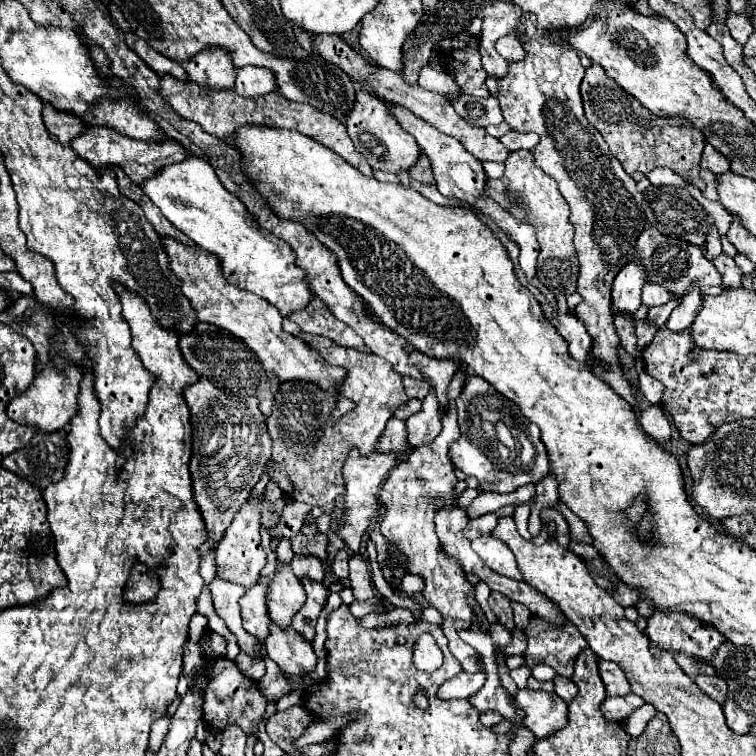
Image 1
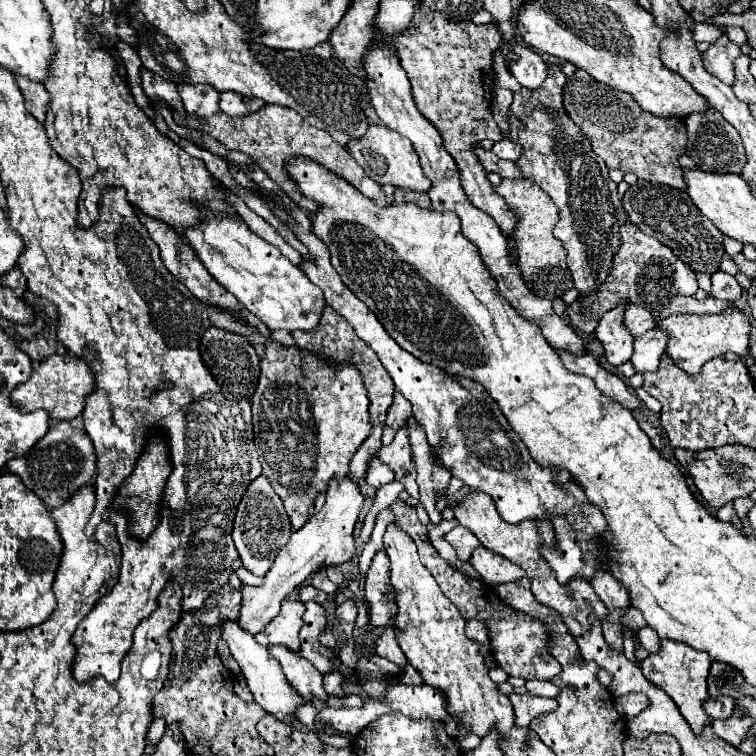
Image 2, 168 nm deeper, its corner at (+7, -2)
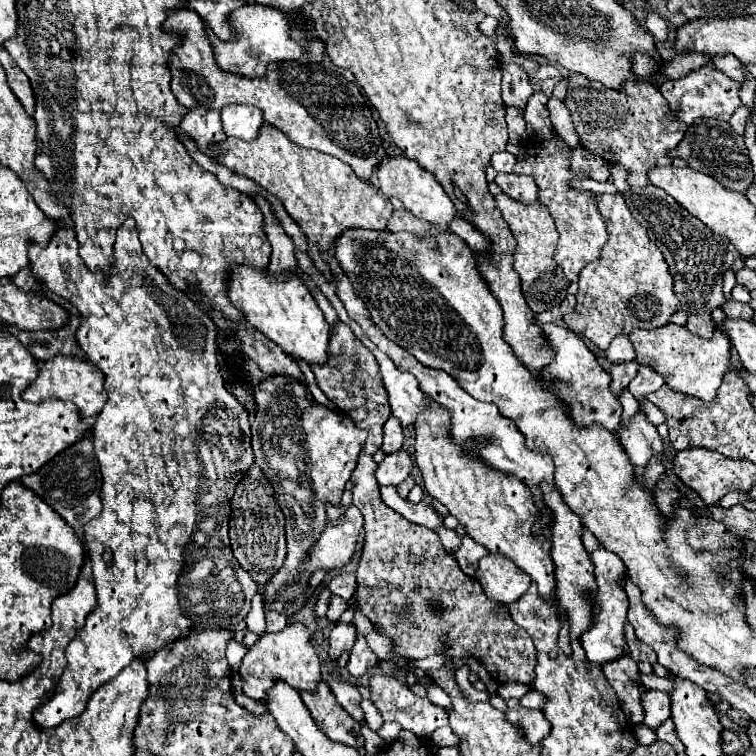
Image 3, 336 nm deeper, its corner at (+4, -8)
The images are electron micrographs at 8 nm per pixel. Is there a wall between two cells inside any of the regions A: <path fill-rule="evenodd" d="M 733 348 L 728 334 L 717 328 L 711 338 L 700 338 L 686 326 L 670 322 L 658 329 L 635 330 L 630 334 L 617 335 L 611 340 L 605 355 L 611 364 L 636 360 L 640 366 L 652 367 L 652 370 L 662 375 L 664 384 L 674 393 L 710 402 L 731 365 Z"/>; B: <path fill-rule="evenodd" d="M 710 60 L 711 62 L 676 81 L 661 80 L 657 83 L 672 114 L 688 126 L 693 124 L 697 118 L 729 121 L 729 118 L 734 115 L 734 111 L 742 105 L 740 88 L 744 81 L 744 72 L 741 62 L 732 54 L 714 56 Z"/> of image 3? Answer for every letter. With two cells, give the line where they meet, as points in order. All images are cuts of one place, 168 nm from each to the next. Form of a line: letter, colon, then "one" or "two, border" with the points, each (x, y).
A: two, border (630, 334), (629, 337), (635, 350), (636, 359)
B: two, border (711, 62), (726, 73), (740, 84)

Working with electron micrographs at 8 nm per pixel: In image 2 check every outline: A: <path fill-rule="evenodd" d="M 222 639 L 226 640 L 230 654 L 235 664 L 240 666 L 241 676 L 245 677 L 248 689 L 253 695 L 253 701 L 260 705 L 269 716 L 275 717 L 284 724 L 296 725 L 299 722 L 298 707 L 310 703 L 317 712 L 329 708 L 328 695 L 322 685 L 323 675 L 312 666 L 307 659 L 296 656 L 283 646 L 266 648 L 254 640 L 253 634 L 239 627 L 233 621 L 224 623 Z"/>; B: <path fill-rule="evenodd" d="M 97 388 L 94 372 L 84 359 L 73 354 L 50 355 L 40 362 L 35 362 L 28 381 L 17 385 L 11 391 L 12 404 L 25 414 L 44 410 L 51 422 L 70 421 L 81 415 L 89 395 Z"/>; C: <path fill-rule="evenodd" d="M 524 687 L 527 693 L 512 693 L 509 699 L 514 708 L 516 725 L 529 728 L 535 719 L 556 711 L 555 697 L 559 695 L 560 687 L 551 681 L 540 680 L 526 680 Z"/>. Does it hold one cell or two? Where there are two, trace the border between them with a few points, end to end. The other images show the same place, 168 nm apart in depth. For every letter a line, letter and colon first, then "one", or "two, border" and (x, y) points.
A: two, border (269, 648), (268, 651), (281, 666), (281, 670), (289, 684), (306, 701)
B: one
C: two, border (527, 693), (530, 692), (554, 699)

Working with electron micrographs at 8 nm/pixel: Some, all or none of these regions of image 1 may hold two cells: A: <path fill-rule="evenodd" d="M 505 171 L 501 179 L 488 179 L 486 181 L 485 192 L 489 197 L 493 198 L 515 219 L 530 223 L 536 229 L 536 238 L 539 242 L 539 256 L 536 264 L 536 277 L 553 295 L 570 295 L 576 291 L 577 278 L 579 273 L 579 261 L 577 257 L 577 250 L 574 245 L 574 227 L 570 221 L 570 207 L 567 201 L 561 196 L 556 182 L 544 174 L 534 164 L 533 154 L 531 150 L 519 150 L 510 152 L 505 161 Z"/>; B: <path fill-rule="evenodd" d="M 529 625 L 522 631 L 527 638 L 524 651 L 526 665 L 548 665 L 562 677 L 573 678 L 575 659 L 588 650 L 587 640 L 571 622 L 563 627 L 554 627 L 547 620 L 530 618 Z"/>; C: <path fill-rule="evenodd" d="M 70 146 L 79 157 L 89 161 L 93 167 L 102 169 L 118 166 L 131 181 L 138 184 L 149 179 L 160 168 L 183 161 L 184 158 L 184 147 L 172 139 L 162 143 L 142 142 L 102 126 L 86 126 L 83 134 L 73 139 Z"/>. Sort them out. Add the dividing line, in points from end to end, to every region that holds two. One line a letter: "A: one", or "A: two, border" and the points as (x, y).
A: one
B: one
C: one

